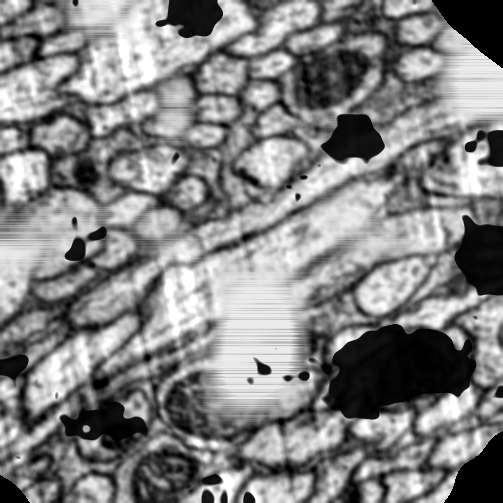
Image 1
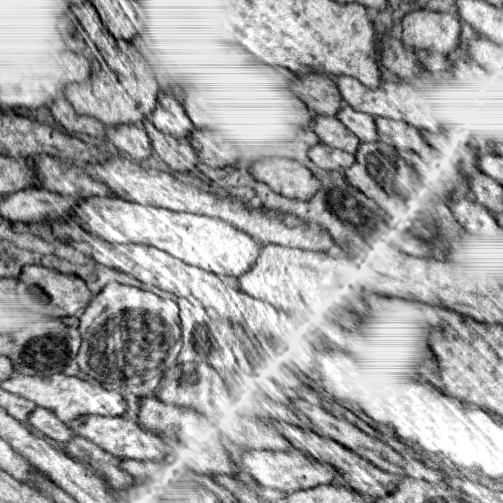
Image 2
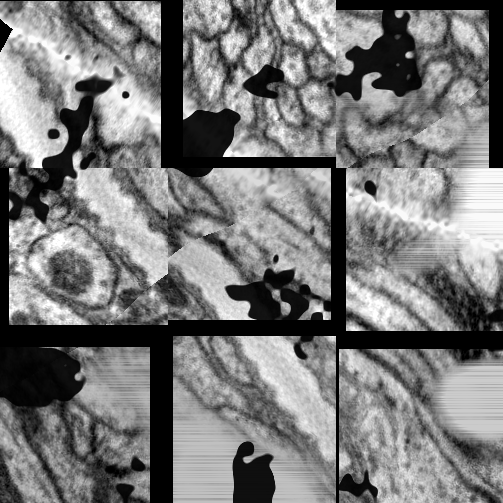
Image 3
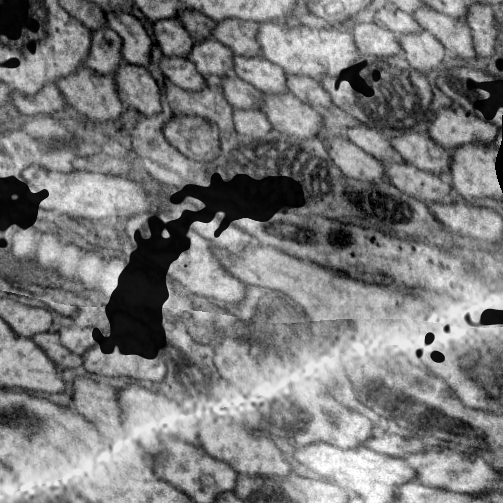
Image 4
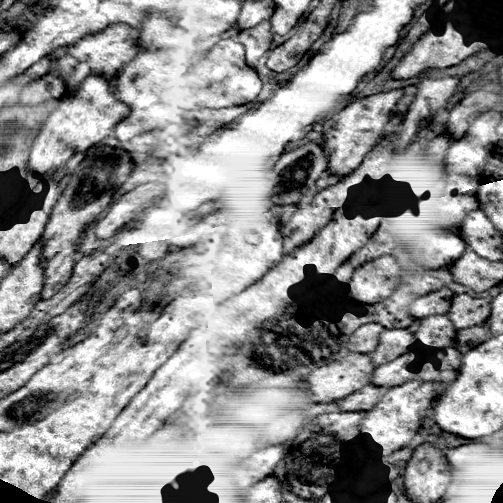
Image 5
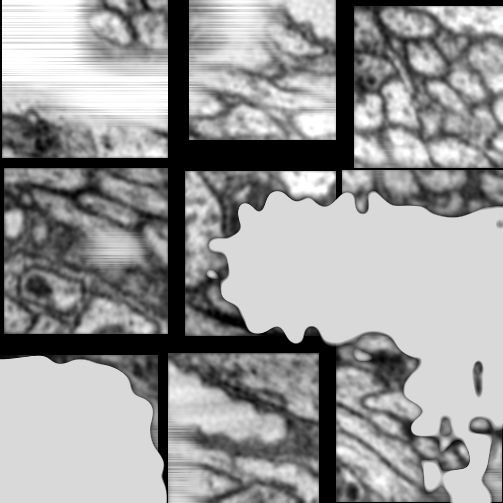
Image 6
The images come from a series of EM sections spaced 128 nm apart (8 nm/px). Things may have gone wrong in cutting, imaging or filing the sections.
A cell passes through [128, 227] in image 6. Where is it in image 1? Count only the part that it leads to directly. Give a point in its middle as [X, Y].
[2, 434]

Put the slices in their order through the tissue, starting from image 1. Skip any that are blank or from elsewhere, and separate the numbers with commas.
1, 2, 6, 3, 5, 4

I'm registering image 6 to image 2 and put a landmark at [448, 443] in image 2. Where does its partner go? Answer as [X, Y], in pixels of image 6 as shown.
[249, 434]

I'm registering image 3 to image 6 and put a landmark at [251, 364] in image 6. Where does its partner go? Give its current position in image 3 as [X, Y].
[405, 474]

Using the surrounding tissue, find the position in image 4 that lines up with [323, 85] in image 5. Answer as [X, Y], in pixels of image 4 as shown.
[33, 242]

